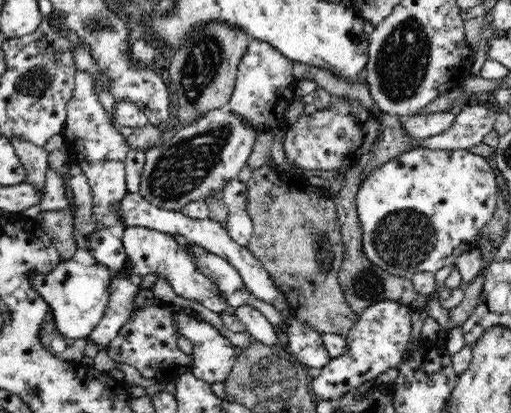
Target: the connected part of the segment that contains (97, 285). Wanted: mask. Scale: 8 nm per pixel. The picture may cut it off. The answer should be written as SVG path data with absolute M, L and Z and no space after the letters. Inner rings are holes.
M73 258L60 260L60 263L46 274L30 272L30 282L36 294L48 304L52 311L56 330L74 340L87 340L89 333L105 315L109 299L110 283L120 278L121 273L102 264L82 265Z

